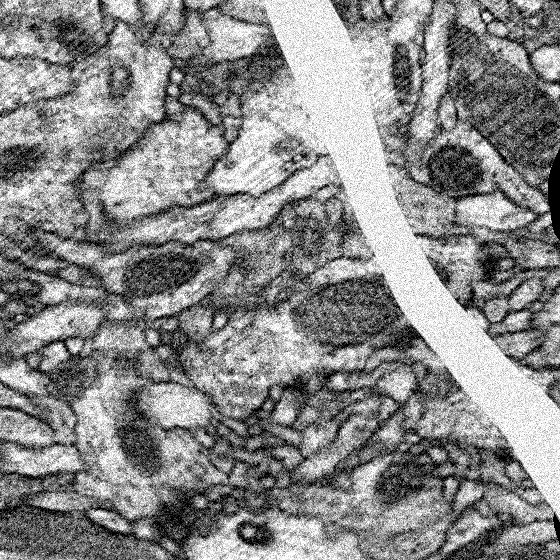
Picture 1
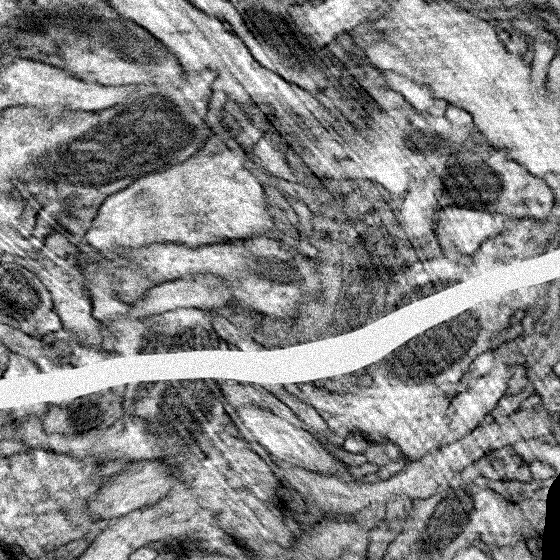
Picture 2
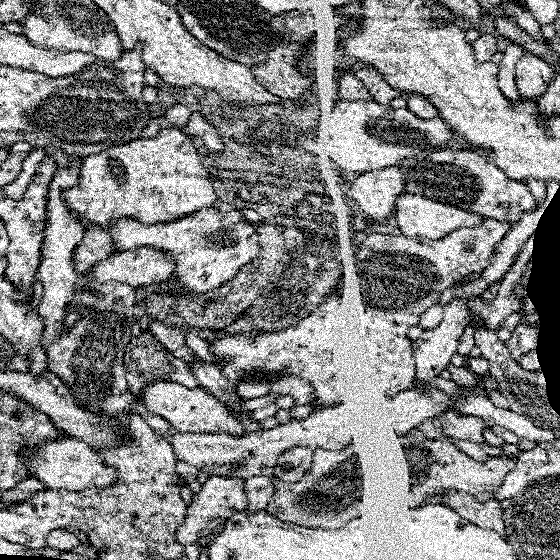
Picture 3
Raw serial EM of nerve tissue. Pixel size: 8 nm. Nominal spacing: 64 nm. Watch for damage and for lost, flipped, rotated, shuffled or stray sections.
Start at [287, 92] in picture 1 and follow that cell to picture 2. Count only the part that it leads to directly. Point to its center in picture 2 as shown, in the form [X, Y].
[405, 145]

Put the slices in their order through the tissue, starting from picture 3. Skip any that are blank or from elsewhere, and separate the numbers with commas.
3, 2, 1

